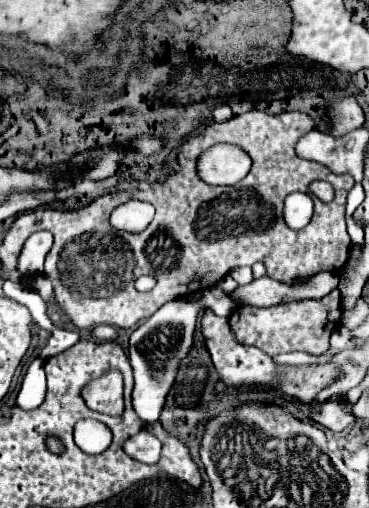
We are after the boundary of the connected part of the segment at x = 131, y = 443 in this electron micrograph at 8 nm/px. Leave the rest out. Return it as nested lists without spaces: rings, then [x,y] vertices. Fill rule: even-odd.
[[[142,429],[138,431],[134,437],[130,437],[126,441],[126,453],[136,459],[136,461],[142,461],[142,463],[148,463],[148,465],[154,465],[158,461],[158,455],[160,455],[160,439],[148,431],[148,429]]]

